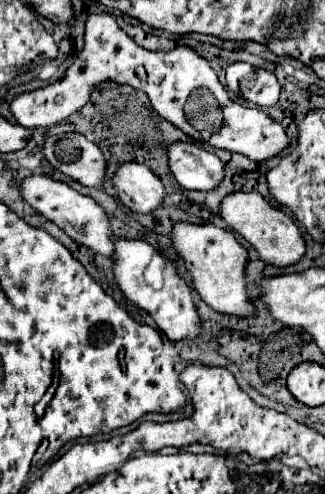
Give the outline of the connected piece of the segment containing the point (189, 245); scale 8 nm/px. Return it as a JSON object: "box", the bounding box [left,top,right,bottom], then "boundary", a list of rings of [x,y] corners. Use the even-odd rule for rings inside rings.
{"box":[171,221,251,315],"boundary":[[[185,221],[173,223],[171,237],[175,237],[177,251],[183,253],[187,273],[191,275],[195,291],[201,299],[215,311],[229,315],[251,315],[251,295],[243,279],[243,269],[247,263],[247,251],[237,243],[231,231],[215,225],[193,225]]]}

